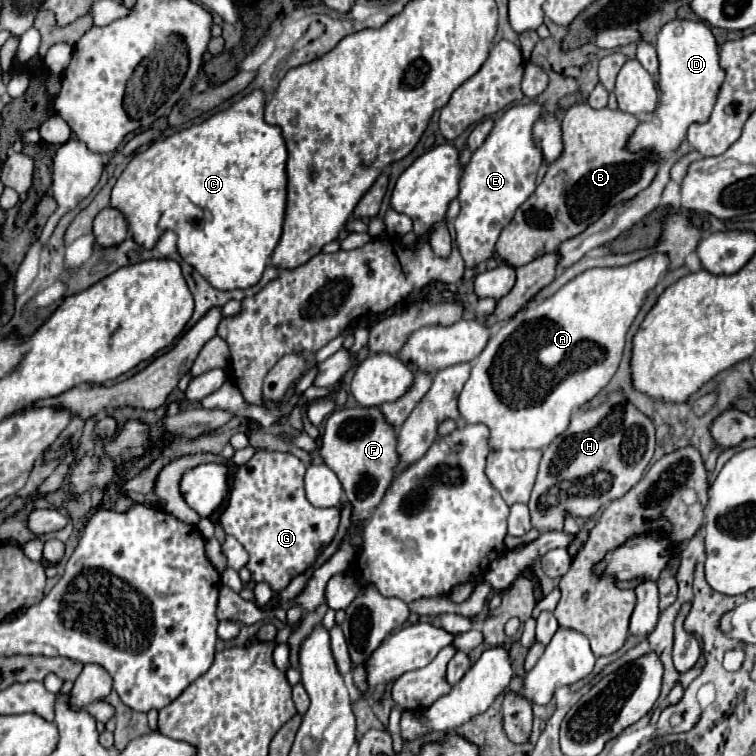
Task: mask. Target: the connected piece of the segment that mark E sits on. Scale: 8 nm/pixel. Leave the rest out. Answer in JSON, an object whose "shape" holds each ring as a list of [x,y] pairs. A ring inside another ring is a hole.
{"shape":[[[516,103],[494,125],[488,139],[472,153],[460,179],[460,215],[456,217],[456,243],[468,269],[494,257],[494,243],[500,231],[512,221],[516,209],[536,189],[536,175],[542,163],[540,147],[534,141],[532,127],[540,119],[544,105]]]}

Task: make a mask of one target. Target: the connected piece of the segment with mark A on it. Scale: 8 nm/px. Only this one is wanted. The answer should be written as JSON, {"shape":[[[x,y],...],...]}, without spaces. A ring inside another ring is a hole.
{"shape":[[[652,253],[652,255],[644,257],[644,259],[638,259],[638,261],[630,263],[630,265],[622,265],[622,267],[594,267],[594,269],[586,269],[578,277],[570,279],[552,297],[548,297],[544,301],[538,301],[534,307],[530,307],[526,311],[518,311],[516,317],[508,319],[498,331],[494,331],[494,335],[490,337],[486,349],[474,359],[470,379],[464,383],[464,389],[462,389],[460,401],[458,401],[458,409],[462,413],[462,419],[466,423],[484,423],[490,429],[490,447],[492,449],[544,449],[544,447],[548,447],[560,433],[566,431],[566,427],[570,423],[572,411],[580,409],[594,395],[598,395],[598,391],[602,387],[606,387],[608,381],[612,379],[612,375],[616,373],[616,369],[618,369],[618,365],[622,361],[622,353],[624,353],[624,345],[626,345],[626,333],[628,333],[630,325],[634,323],[634,319],[636,319],[644,299],[648,297],[648,293],[658,285],[662,275],[668,271],[668,265],[670,265],[668,253]]]}

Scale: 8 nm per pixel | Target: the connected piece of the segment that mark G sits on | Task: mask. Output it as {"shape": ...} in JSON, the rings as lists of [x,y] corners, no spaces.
{"shape":[[[256,451],[246,465],[238,467],[232,481],[228,505],[220,515],[224,531],[228,535],[234,535],[250,553],[248,569],[252,571],[252,581],[256,583],[266,581],[270,583],[272,591],[282,591],[298,575],[298,563],[312,563],[312,557],[318,557],[326,547],[326,543],[334,539],[340,523],[338,507],[316,509],[308,503],[304,495],[304,473],[306,473],[306,465],[290,453]]]}

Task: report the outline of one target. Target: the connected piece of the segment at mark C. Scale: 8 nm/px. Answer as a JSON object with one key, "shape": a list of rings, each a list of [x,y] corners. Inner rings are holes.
{"shape":[[[254,89],[250,95],[232,103],[228,109],[214,113],[210,119],[154,141],[148,149],[132,157],[112,189],[110,205],[126,215],[130,233],[138,245],[152,249],[158,237],[166,229],[172,229],[178,235],[178,253],[182,259],[212,287],[222,291],[256,285],[282,235],[288,151],[280,127],[264,121],[264,103],[264,91]]]}

